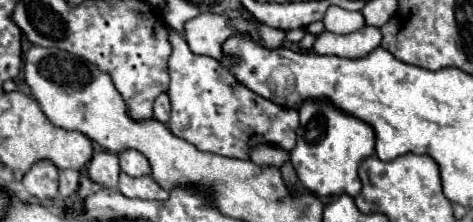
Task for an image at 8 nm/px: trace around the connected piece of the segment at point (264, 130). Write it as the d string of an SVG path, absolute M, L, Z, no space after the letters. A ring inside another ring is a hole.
M168 27L168 39L172 45L170 55L170 89L172 113L168 129L192 143L200 151L218 153L234 159L250 159L250 151L258 143L272 143L292 151L296 145L298 111L274 105L272 101L252 93L236 81L236 77L220 67L220 63L206 55L190 51L188 43Z

